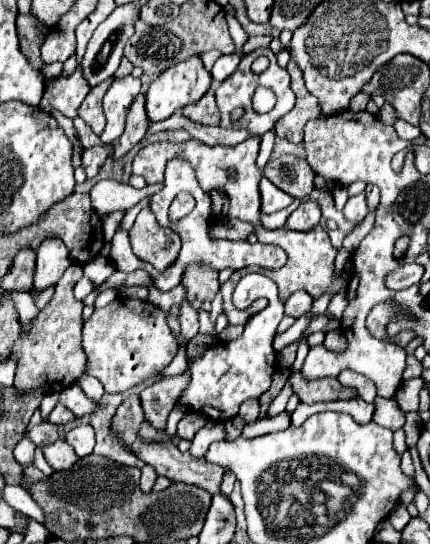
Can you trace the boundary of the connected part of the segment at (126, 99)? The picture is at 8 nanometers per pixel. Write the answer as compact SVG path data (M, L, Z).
M125 76L119 80L113 80L109 86L105 98L103 98L103 108L105 108L105 118L107 126L105 132L101 134L101 142L109 144L115 142L125 128L125 114L133 102L133 98L139 94L141 80L133 76Z

